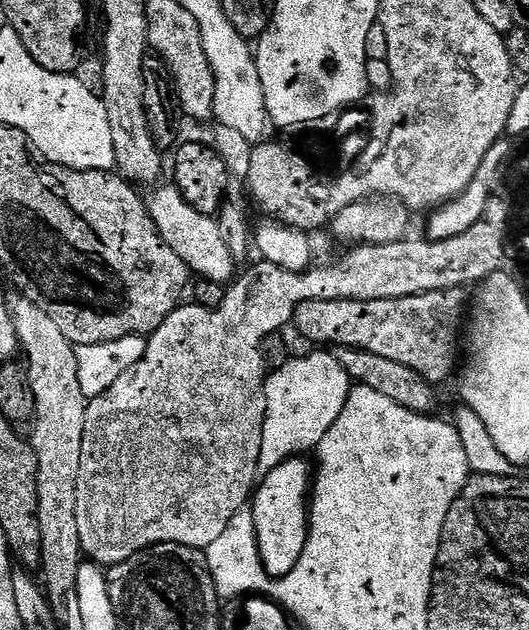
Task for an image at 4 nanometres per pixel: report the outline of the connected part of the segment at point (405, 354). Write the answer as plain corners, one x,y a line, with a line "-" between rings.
459,288
396,300
304,300
296,308
292,326
308,341
315,342
315,347
343,346
373,352
384,356
384,360
396,360
396,364
412,368
428,383
439,384
453,370
455,373
460,358
460,335
468,310
466,294
465,289

